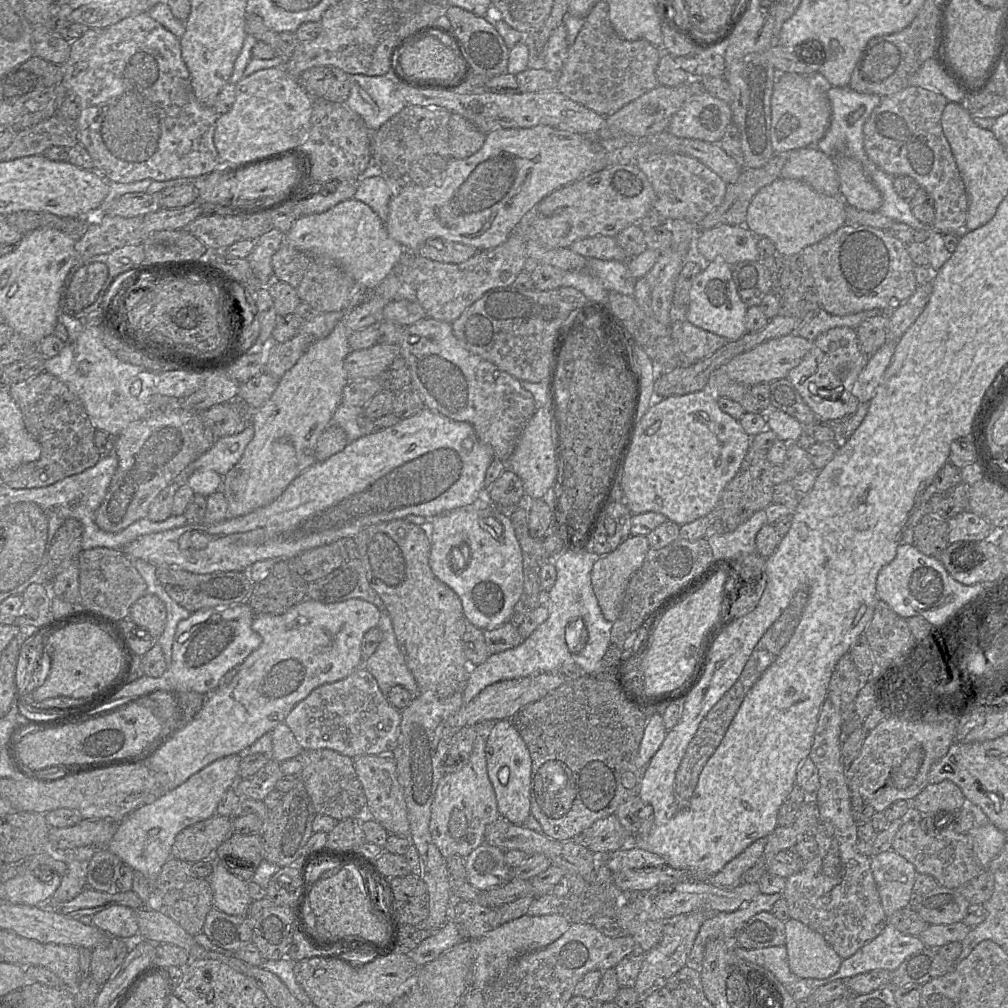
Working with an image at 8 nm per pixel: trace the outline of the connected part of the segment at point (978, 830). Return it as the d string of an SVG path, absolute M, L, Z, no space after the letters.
M988 823L985 826L975 826L968 832L968 836L981 867L988 869L990 862L1003 849L1006 833Z

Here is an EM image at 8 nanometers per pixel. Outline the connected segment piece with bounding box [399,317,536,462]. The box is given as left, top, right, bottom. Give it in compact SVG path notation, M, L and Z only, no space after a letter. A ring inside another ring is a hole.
M426 317L406 326L399 345L400 356L406 361L411 373L411 387L420 393L425 408L452 420L471 424L479 440L492 447L495 458L507 461L525 425L536 411L532 394L521 386L520 381L465 349L454 336L451 323L448 322Z

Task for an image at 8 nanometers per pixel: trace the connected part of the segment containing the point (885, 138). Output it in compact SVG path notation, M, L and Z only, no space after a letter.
M907 86L898 93L882 97L863 126L864 148L869 159L886 174L892 177L907 175L916 180L934 199L934 230L941 234L955 234L960 239L969 232L965 227L968 195L950 144L942 130L941 116L947 103L948 100L939 92L920 86Z

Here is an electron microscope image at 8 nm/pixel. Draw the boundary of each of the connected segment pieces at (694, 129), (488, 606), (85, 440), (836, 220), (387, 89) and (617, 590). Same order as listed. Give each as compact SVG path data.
M703 91L682 105L671 117L666 130L681 138L719 143L730 123L730 104Z
M487 488L473 504L445 511L429 521L429 565L436 577L452 589L462 603L465 618L481 630L492 630L506 623L523 590L522 551L510 518L502 514L489 499Z
M45 371L7 389L22 412L27 431L40 443L41 455L37 461L2 473L1 483L14 489L46 487L98 463L102 456L94 443L96 429L79 398L64 382Z
M778 178L762 187L751 200L745 226L757 237L767 237L775 245L778 255L792 255L845 225L846 206L839 196L827 196L816 192L806 183Z
M350 75L351 91L345 105L375 132L408 104L391 76Z
M630 535L614 551L600 556L591 571L591 584L604 618L614 622L621 610L624 593L631 576L640 569L649 550L647 536Z

